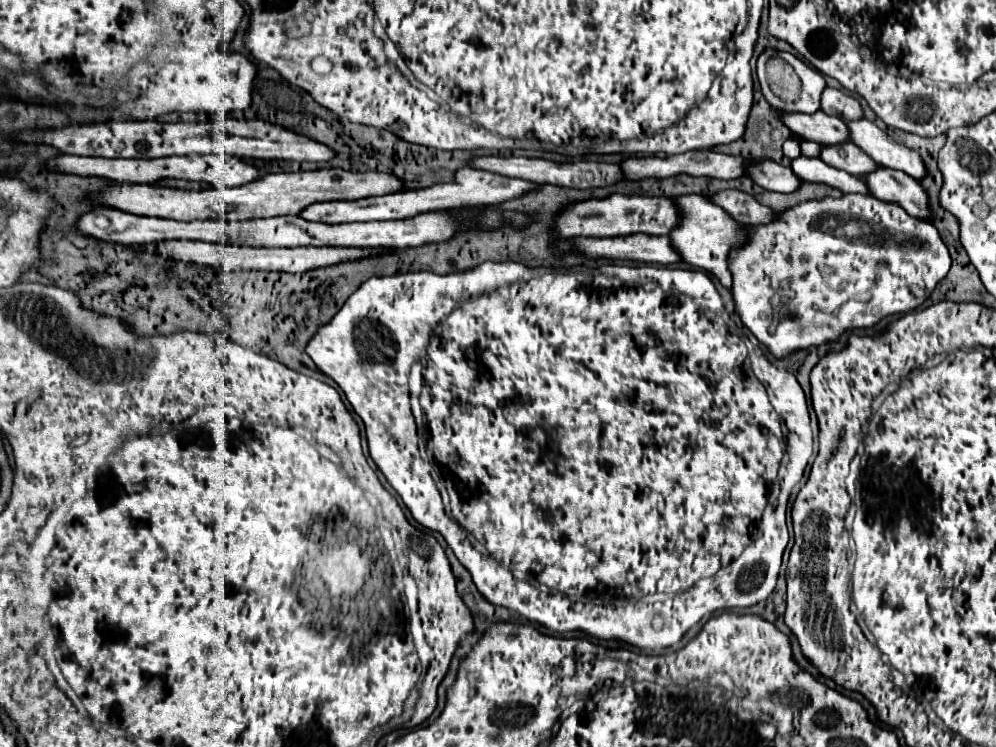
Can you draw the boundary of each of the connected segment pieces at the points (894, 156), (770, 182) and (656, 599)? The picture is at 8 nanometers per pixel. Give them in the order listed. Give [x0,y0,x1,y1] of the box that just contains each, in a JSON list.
[[848,120,928,180],[748,160,802,192],[306,262,812,652]]

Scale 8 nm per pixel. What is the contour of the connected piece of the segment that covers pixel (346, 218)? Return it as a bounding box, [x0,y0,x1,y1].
[298,168,540,224]

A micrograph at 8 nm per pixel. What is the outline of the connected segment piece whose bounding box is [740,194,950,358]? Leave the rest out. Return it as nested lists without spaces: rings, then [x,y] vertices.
[[[844,194],[842,198],[828,196],[820,202],[810,200],[786,210],[776,222],[750,226],[748,230],[752,230],[750,238],[754,240],[740,250],[794,250],[794,266],[814,266],[812,290],[808,288],[808,296],[796,294],[792,302],[840,302],[836,310],[820,310],[812,322],[804,322],[804,318],[800,318],[800,310],[792,310],[792,306],[780,306],[772,322],[766,322],[764,328],[752,330],[752,334],[776,358],[784,358],[794,350],[836,340],[848,328],[870,328],[888,314],[914,310],[930,296],[936,284],[950,270],[948,248],[932,222],[908,216],[898,204],[880,202],[874,196]]]

